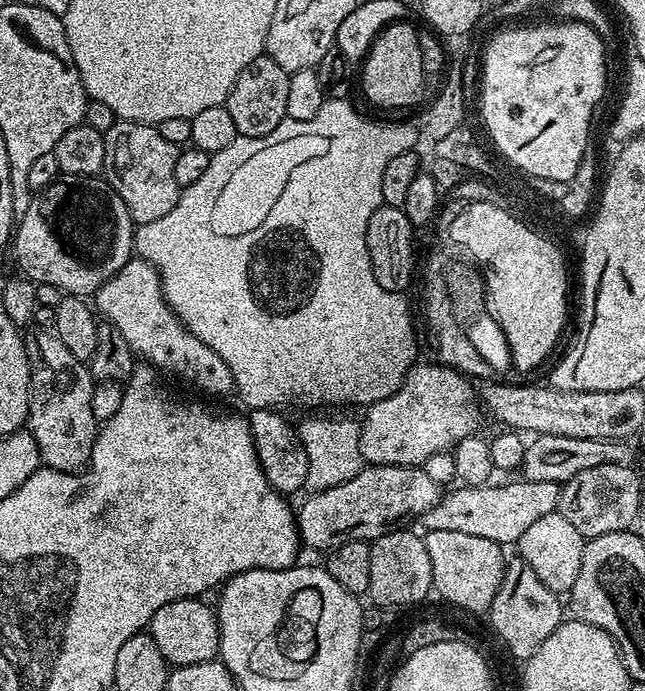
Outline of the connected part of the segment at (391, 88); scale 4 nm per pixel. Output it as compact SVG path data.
M408 22L389 24L377 34L368 55L362 61L364 68L364 96L380 108L408 108L420 100L424 92L424 52L420 49L420 36Z

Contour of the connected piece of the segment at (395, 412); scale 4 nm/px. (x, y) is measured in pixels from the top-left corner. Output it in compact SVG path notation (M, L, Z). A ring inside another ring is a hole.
M421 362L413 363L412 369L404 375L404 381L398 386L398 390L394 394L390 394L390 398L382 398L377 404L367 405L365 412L368 413L365 414L364 420L362 419L362 423L360 424L360 453L364 461L368 464L389 464L390 466L406 466L407 468L423 466L426 462L426 458L430 458L430 454L434 454L435 452L447 452L455 448L458 442L462 442L462 438L475 436L481 431L480 416L482 417L482 412L478 407L478 396L474 388L472 392L473 381L452 368L444 367L444 365L439 362L432 362L432 364L420 363Z

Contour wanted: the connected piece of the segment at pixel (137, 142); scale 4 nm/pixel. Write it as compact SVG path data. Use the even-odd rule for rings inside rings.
M117 120L110 126L110 130L104 133L106 142L106 162L104 163L103 175L108 184L126 202L126 210L130 210L130 218L137 225L146 222L154 222L154 218L163 218L170 214L180 197L181 188L178 182L174 182L174 162L178 162L180 148L174 142L166 142L162 138L159 127L151 124L139 124L129 120Z

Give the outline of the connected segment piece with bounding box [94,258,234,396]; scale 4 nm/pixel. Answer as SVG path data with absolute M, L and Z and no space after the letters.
M139 258L128 260L126 266L122 266L122 270L118 270L118 274L111 276L94 293L94 308L107 323L116 327L118 334L122 334L122 338L126 338L133 354L139 359L141 356L144 359L141 361L147 362L161 373L169 372L170 375L177 376L178 379L185 380L188 384L193 384L198 391L205 392L208 396L224 396L227 392L233 391L230 366L226 366L226 362L222 362L222 358L218 358L218 354L214 354L214 350L210 350L210 346L206 346L206 342L202 342L202 338L198 338L176 317L175 310L166 302L156 267L148 261Z

